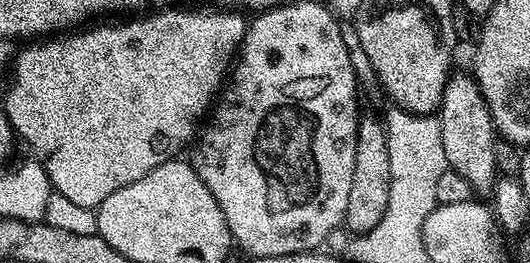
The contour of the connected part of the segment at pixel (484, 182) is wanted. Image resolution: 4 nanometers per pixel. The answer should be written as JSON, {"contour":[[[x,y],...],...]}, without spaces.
{"contour":[[[449,74],[444,87],[438,118],[442,129],[442,149],[449,168],[457,171],[476,191],[491,192],[496,186],[496,139],[498,132],[492,123],[492,114],[482,97],[482,89],[471,74]]]}

